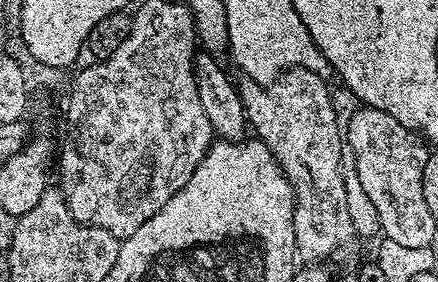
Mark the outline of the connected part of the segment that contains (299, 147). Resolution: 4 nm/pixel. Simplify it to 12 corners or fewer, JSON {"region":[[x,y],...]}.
{"region":[[323,76],[240,87],[294,190],[310,265],[356,239],[344,131]]}

